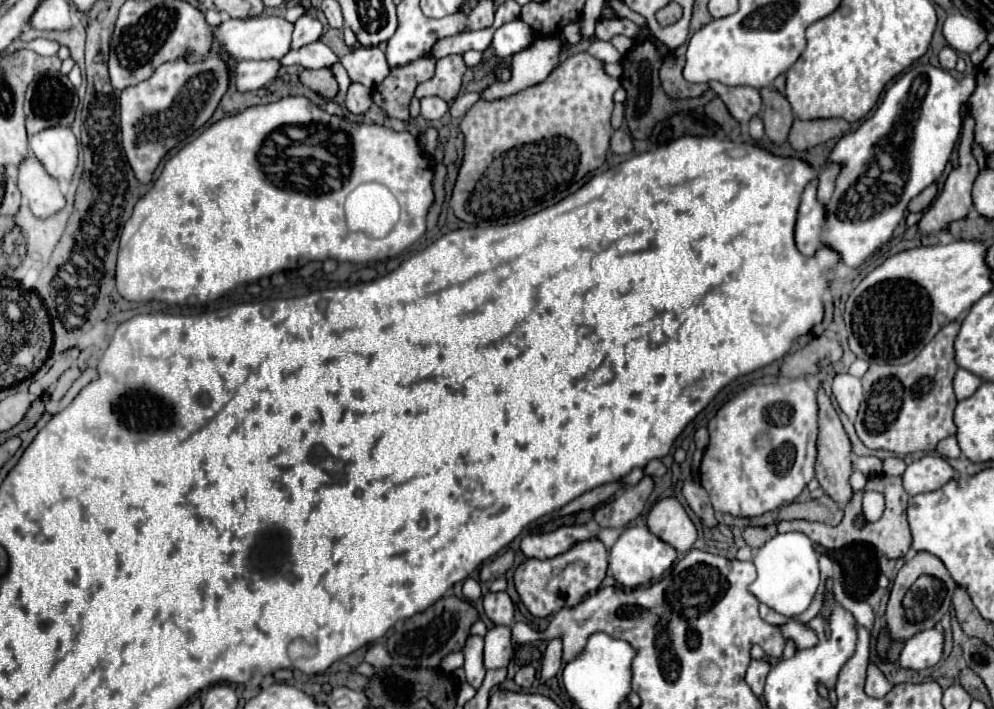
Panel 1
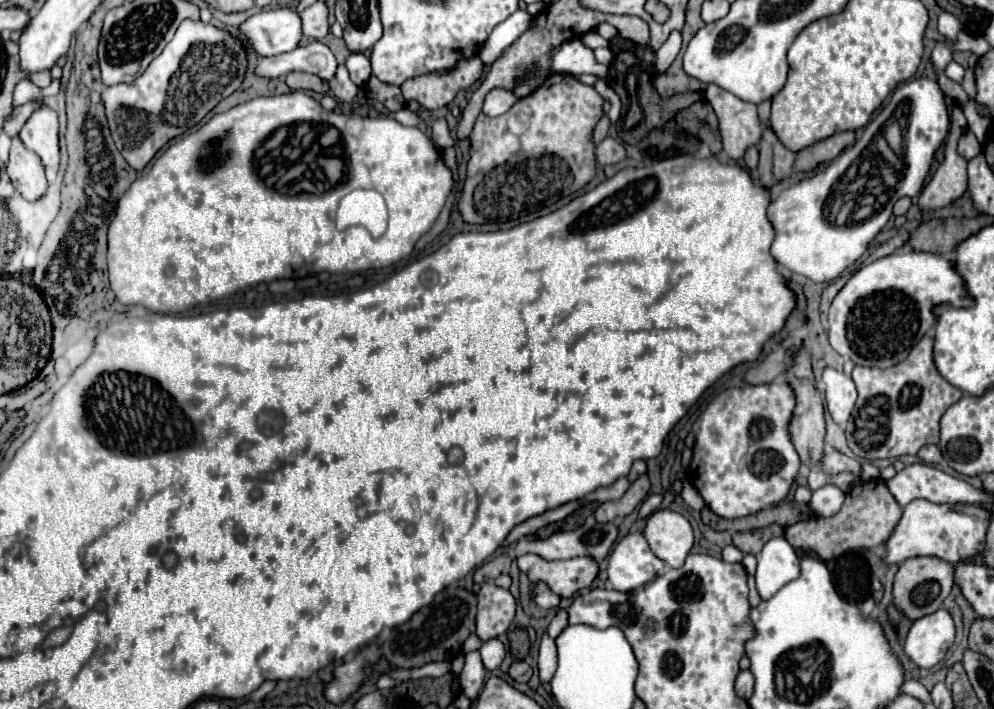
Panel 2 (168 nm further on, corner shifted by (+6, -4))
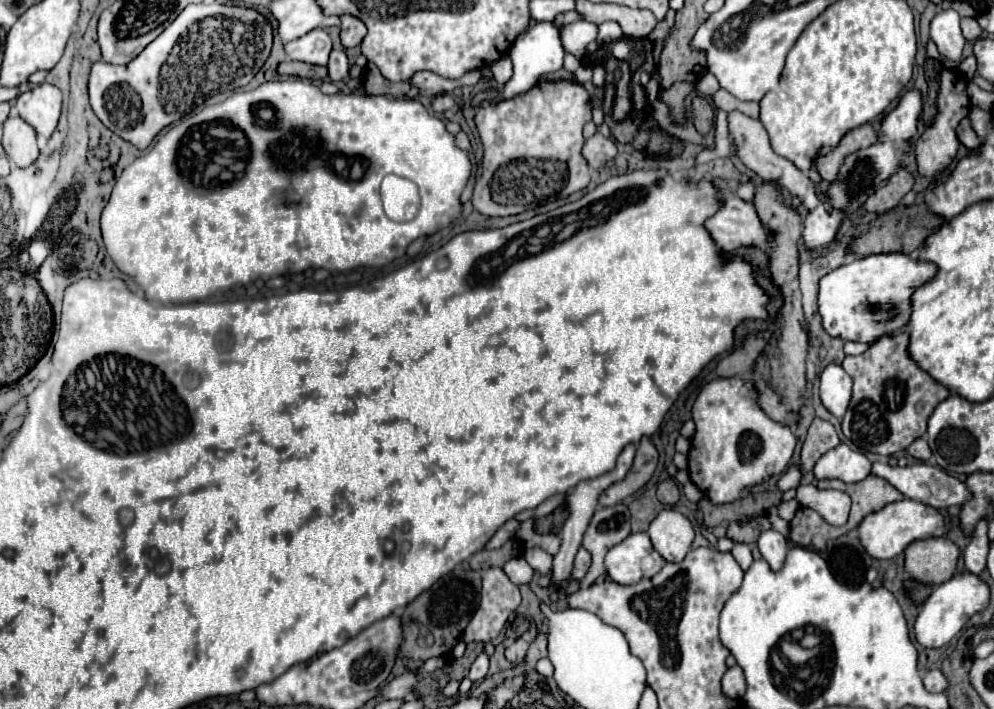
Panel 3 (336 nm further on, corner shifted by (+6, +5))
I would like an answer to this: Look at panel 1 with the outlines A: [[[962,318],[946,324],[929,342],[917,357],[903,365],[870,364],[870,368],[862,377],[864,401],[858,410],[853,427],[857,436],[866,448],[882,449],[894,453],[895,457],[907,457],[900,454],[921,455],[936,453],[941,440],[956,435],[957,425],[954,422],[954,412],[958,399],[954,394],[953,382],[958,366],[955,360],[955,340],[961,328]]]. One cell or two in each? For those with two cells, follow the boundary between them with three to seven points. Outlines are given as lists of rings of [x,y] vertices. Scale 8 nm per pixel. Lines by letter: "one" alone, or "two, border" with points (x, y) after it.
A: one

